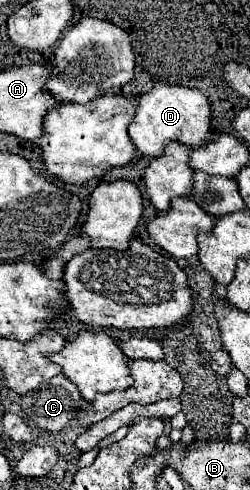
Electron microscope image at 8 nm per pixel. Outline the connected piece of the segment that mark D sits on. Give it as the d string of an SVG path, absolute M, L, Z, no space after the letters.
M157 85L151 93L143 93L137 101L137 111L129 125L129 137L135 149L149 157L159 157L169 141L179 141L187 147L201 147L211 135L207 97L181 85Z

